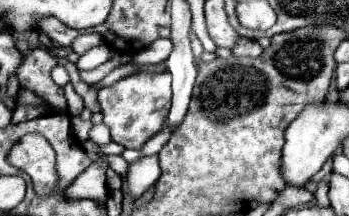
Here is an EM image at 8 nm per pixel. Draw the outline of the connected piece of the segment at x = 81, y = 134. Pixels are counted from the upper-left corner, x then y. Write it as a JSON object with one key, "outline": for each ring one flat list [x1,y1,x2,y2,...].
{"outline":[[73,117,71,119,71,125,73,125,73,135,79,139,79,141,85,141,89,139,89,131,91,131,91,121,81,121,81,117]]}

